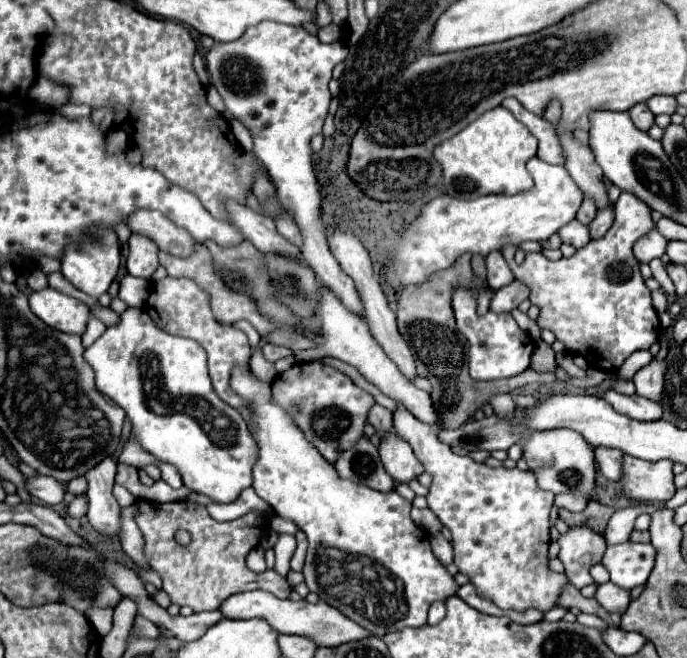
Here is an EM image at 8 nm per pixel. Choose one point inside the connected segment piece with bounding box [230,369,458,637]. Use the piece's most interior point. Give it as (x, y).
(366, 556)

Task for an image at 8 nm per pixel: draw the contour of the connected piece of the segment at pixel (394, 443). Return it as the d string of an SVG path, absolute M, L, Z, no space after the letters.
M388 433L386 439L382 439L378 451L384 469L398 483L410 483L424 473L424 467L412 453L412 447L404 439L398 439L398 435Z

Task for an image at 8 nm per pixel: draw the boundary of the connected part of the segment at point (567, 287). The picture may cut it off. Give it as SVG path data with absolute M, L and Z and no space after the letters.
M622 193L618 201L614 203L616 219L614 225L608 229L608 233L600 239L590 241L586 247L578 249L572 257L562 257L558 261L546 259L542 253L526 253L524 263L514 263L514 247L506 247L502 251L504 259L508 261L514 277L522 281L530 289L530 303L540 309L538 325L542 329L550 329L558 341L566 345L566 351L574 355L582 355L592 367L602 371L616 371L620 365L640 349L650 349L652 343L658 341L660 335L660 321L652 307L650 289L646 287L642 275L640 275L640 263L632 253L632 243L640 239L646 231L654 227L650 209L630 193Z

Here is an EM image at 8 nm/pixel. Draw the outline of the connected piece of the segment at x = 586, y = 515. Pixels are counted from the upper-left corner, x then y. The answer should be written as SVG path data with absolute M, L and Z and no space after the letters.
M588 501L586 509L580 513L570 513L570 511L560 511L560 519L568 525L568 527L590 527L596 533L604 533L608 519L614 515L614 507L606 507L598 501Z

